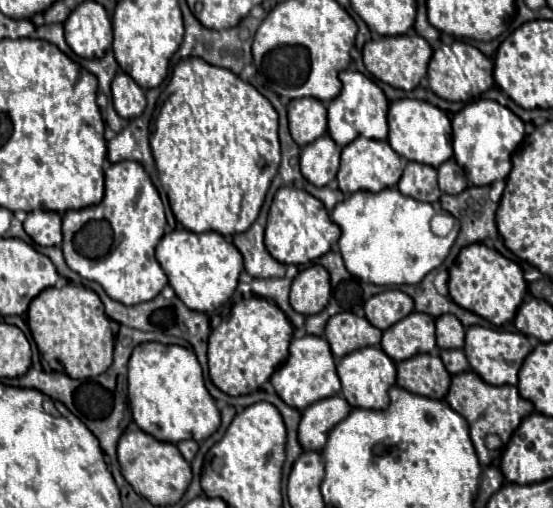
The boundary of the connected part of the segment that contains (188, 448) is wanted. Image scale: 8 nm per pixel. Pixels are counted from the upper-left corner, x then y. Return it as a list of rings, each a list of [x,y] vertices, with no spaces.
[[[193,439],[179,441],[179,443],[177,443],[177,447],[179,447],[181,455],[183,455],[187,461],[191,461],[191,459],[195,457],[195,453],[197,453],[197,441],[193,441]]]

